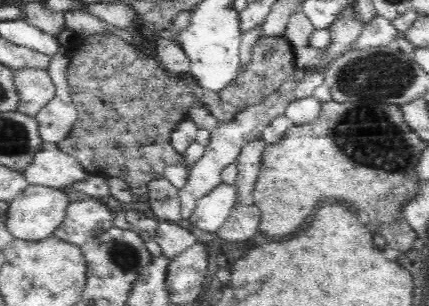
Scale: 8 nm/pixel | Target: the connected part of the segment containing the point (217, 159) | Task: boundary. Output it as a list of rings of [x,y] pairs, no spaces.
[[[295,69],[293,77],[287,77],[287,81],[273,91],[273,94],[267,95],[261,103],[251,105],[245,108],[239,115],[236,115],[227,121],[227,123],[219,123],[217,127],[212,129],[210,133],[210,141],[207,147],[204,147],[205,153],[195,165],[189,169],[189,177],[187,183],[180,189],[179,199],[182,208],[182,219],[191,218],[193,211],[197,208],[198,201],[204,195],[207,195],[213,188],[222,183],[222,172],[226,167],[238,161],[241,149],[245,144],[251,143],[255,139],[262,138],[262,131],[265,129],[275,117],[285,115],[286,107],[297,99],[307,99],[313,96],[313,91],[325,82],[322,73],[304,73],[300,69]]]

